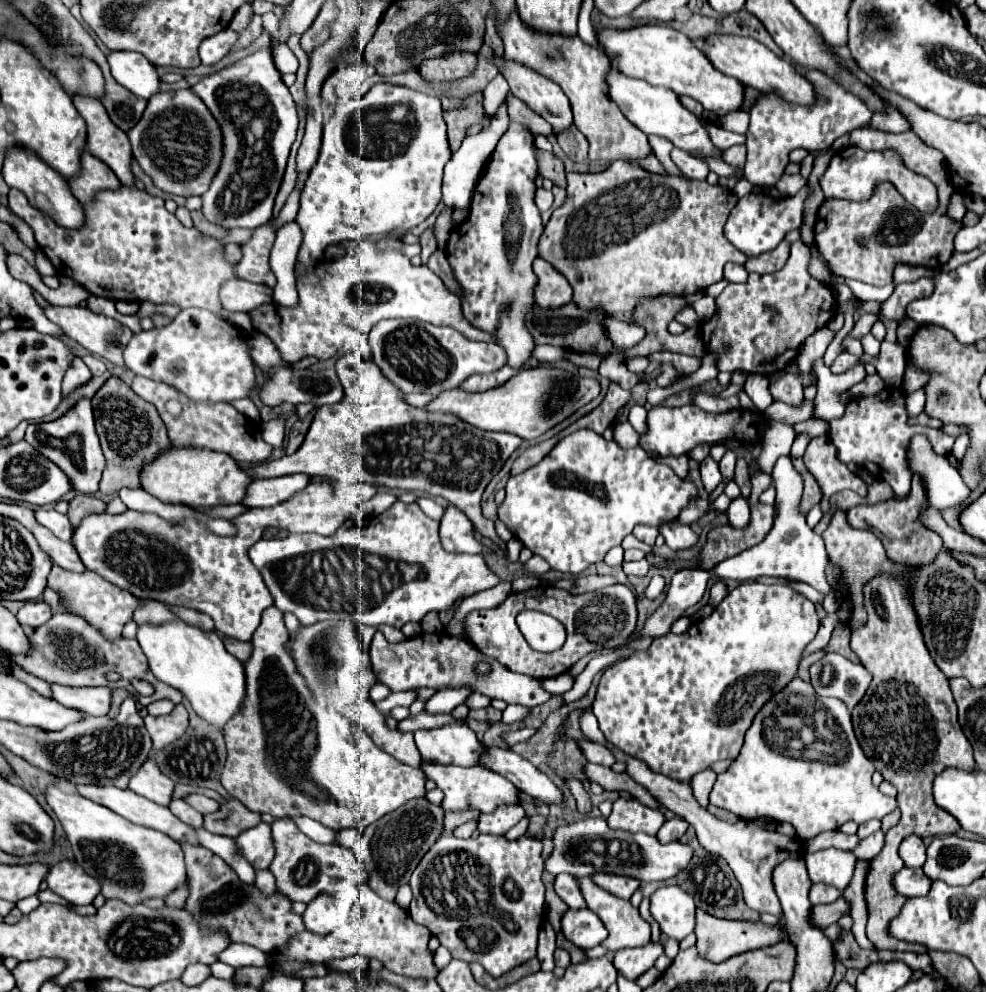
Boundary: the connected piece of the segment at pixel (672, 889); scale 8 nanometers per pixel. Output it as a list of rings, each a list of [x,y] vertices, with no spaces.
[[[666,886],[652,894],[650,912],[658,920],[662,934],[684,940],[696,926],[696,904],[680,886]]]

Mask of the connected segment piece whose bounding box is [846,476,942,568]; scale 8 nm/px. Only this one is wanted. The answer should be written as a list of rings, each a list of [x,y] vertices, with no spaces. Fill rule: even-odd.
[[[916,476],[912,480],[912,490],[906,498],[888,498],[884,502],[872,504],[872,506],[868,506],[868,504],[854,506],[854,508],[846,510],[846,520],[852,528],[864,528],[864,524],[866,524],[870,530],[880,532],[882,544],[886,548],[886,556],[890,560],[894,560],[894,564],[902,564],[906,568],[918,568],[918,566],[930,564],[930,560],[936,558],[936,554],[942,550],[942,538],[918,522],[918,514],[926,504],[928,502],[926,502],[926,492],[924,492],[922,480],[920,480],[920,476]]]

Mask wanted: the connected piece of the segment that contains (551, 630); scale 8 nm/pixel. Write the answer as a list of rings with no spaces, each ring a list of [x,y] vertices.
[[[524,610],[516,618],[520,632],[534,650],[556,650],[564,644],[564,626],[542,612]]]

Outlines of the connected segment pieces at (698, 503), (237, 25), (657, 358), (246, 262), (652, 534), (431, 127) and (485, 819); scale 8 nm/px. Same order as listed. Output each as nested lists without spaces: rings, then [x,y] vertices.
[[[694,500],[694,502],[690,502],[690,506],[686,510],[682,510],[682,514],[678,516],[678,520],[682,524],[694,524],[694,522],[698,522],[708,512],[708,508],[710,508],[710,502],[706,502],[706,500]]]
[[[244,4],[242,8],[236,10],[236,14],[234,14],[232,22],[230,22],[230,28],[238,32],[238,30],[246,28],[246,24],[250,22],[250,18],[252,18],[252,6],[250,4]]]
[[[658,352],[658,354],[652,354],[648,358],[650,358],[650,362],[662,362],[662,364],[672,362],[684,374],[696,372],[700,368],[700,362],[702,362],[700,358],[694,358],[694,356],[682,356],[682,354],[670,354],[670,352],[662,352],[662,354]]]
[[[268,222],[252,232],[252,238],[244,244],[240,244],[242,260],[236,264],[236,276],[248,282],[264,284],[274,288],[276,278],[268,264],[268,254],[272,250],[276,238],[276,228]]]
[[[636,526],[634,528],[634,536],[638,540],[642,540],[644,544],[648,546],[654,546],[656,538],[658,538],[658,528],[652,528],[652,526]]]
[[[382,82],[374,84],[362,98],[338,104],[324,120],[320,154],[302,190],[296,222],[304,232],[304,242],[298,252],[296,270],[306,272],[322,260],[324,248],[330,244],[386,236],[396,228],[410,230],[424,222],[442,200],[442,174],[450,156],[444,112],[440,100],[430,94]]]
[[[502,804],[500,808],[496,808],[496,812],[480,814],[478,830],[482,834],[506,834],[524,816],[526,816],[526,812],[520,804],[510,804],[510,806]]]

